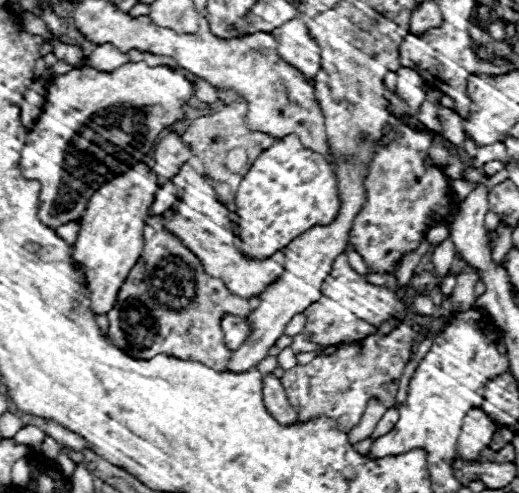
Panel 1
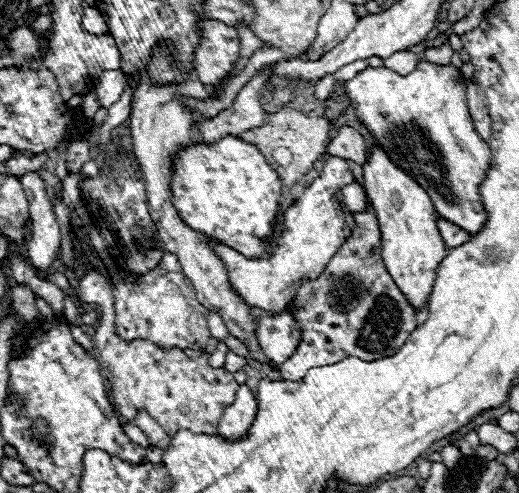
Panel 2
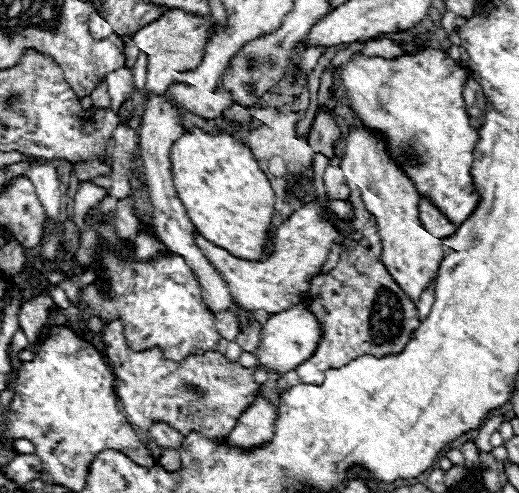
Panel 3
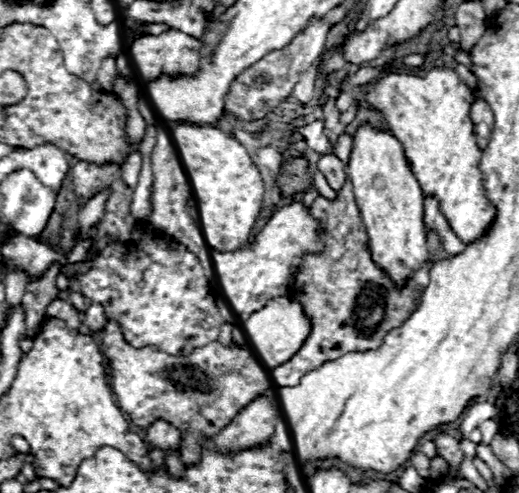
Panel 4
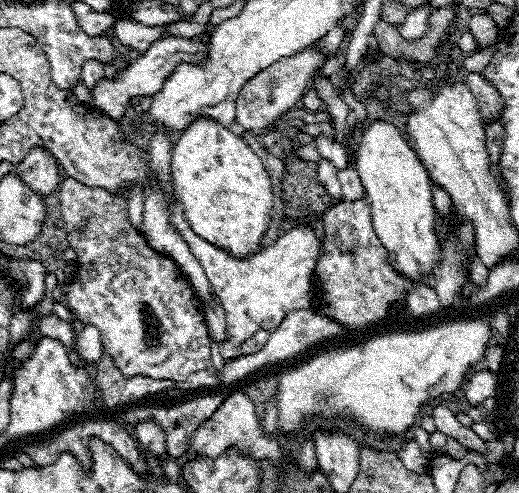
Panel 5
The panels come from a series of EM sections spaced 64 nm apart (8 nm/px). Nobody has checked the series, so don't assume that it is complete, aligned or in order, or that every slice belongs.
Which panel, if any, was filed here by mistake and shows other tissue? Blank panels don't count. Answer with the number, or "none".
none

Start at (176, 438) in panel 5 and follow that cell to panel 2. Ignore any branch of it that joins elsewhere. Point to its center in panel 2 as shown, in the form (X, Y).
(179, 393)

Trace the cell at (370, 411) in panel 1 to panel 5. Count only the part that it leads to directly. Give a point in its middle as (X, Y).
(150, 437)

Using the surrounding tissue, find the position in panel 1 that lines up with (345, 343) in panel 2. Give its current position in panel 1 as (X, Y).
(171, 335)

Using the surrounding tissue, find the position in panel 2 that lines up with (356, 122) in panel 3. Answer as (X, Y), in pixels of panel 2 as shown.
(374, 129)

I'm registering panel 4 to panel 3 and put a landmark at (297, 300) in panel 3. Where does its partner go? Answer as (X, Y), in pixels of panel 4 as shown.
(279, 298)

